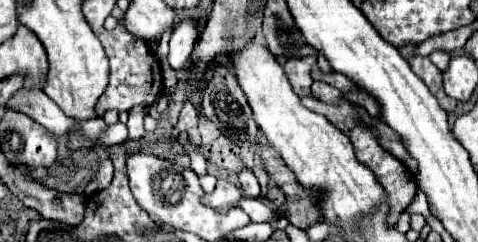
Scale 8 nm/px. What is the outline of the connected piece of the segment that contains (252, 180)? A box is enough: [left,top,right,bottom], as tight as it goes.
[239,168,261,198]

